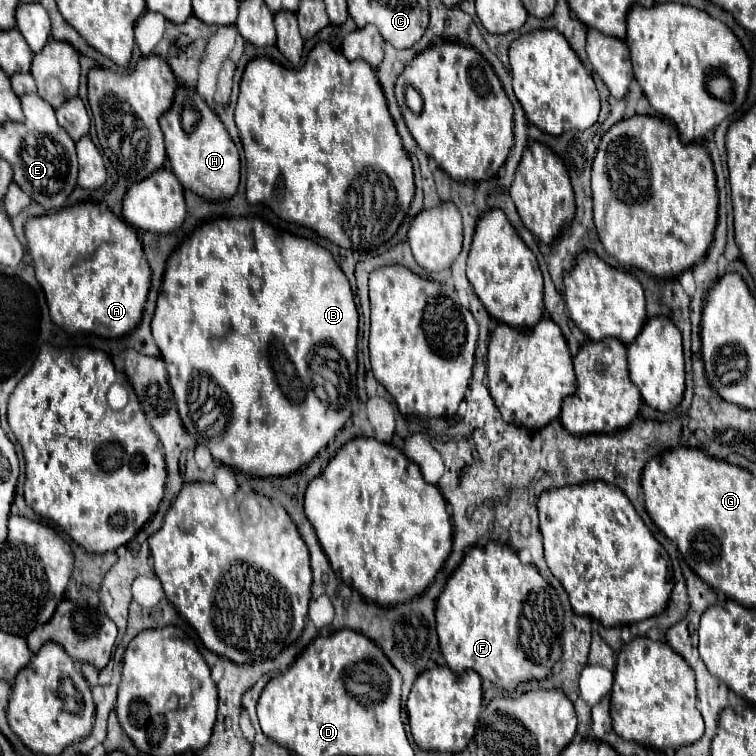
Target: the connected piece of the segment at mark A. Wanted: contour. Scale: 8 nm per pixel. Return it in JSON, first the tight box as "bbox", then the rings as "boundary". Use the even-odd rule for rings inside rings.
{"bbox":[24,202,150,338],"boundary":[[[80,202],[54,214],[30,216],[24,222],[24,236],[36,270],[36,280],[46,294],[50,318],[68,334],[86,330],[104,338],[118,338],[140,324],[150,290],[150,266],[144,258],[136,230],[118,218],[106,204]]]}

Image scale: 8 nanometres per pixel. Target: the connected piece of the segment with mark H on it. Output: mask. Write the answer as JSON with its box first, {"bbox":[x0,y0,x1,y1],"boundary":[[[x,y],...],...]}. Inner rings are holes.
{"bbox":[160,84,240,200],"boundary":[[[178,84],[170,110],[160,116],[166,154],[174,174],[186,190],[208,200],[230,198],[240,184],[240,154],[216,112],[202,100],[196,88]]]}

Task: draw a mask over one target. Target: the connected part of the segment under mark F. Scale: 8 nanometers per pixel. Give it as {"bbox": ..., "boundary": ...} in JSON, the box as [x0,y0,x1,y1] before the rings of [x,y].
{"bbox":[436,540,564,690],"boundary":[[[496,540],[472,546],[460,566],[448,578],[436,602],[436,630],[440,650],[452,672],[474,670],[498,688],[514,690],[520,682],[546,678],[560,658],[560,638],[564,630],[564,606],[556,588],[532,564],[520,562],[518,554]]]}

